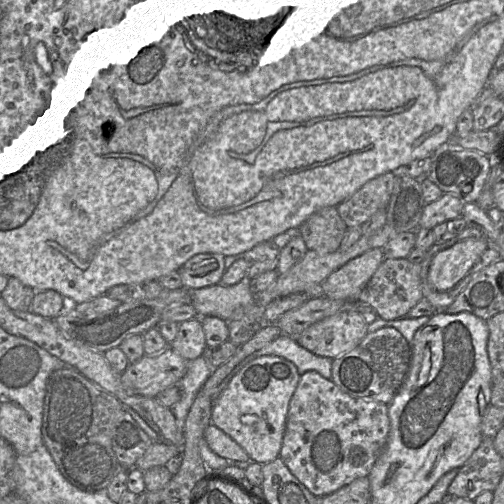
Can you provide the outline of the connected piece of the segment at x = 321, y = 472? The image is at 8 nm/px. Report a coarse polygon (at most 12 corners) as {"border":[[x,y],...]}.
{"border":[[316,371],[290,400],[280,458],[316,497],[366,477],[388,405]]}

